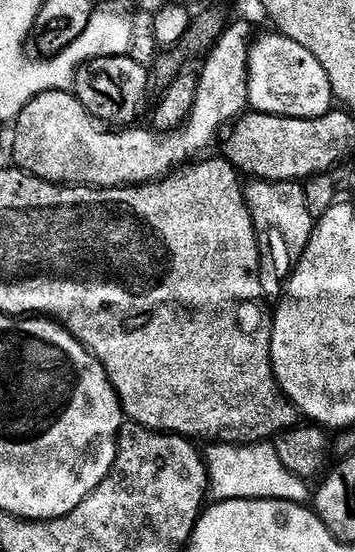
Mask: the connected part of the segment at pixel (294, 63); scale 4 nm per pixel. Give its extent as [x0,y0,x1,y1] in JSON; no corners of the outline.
[250,34,328,116]

